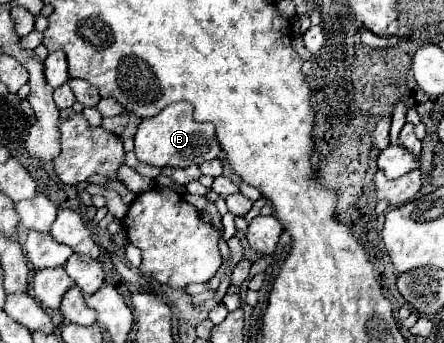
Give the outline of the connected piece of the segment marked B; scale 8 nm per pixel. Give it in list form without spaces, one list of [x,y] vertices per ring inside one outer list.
[[[171,103],[159,115],[147,117],[139,123],[135,133],[135,155],[139,161],[155,167],[189,167],[201,165],[203,161],[217,159],[221,145],[215,137],[211,123],[197,123],[193,119],[191,103]]]

